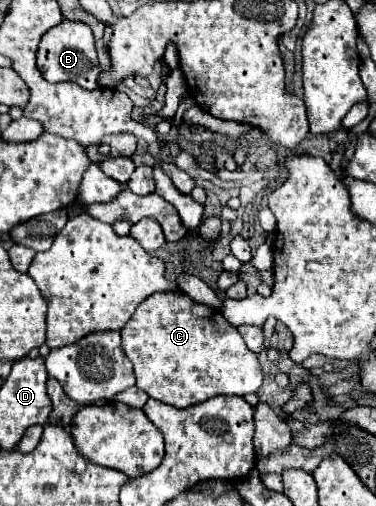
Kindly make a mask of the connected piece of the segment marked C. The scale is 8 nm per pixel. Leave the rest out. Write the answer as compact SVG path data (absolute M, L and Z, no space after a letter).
M162 291L150 295L130 317L130 321L124 325L120 333L122 333L122 349L134 365L136 387L146 391L152 399L174 405L178 409L198 405L218 395L256 393L262 385L262 371L258 357L254 351L248 349L238 329L230 325L218 309L214 311L212 307L190 299L182 291Z

